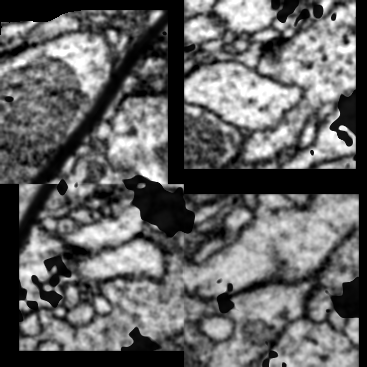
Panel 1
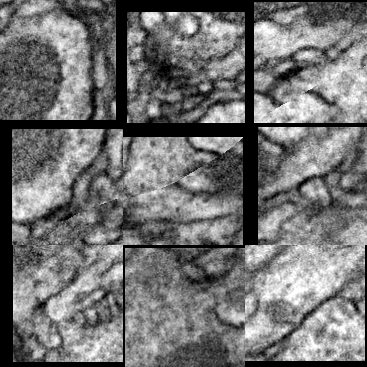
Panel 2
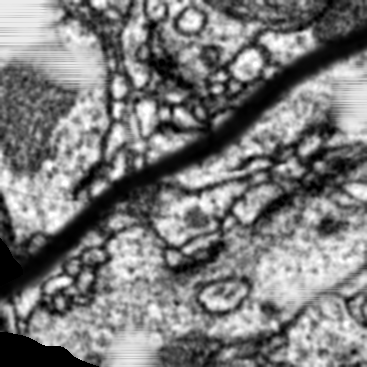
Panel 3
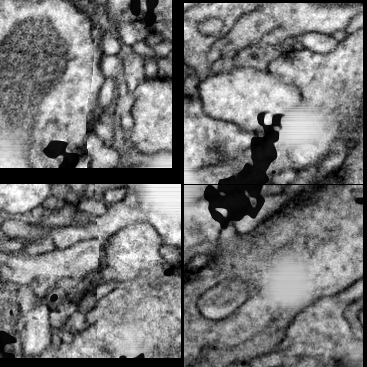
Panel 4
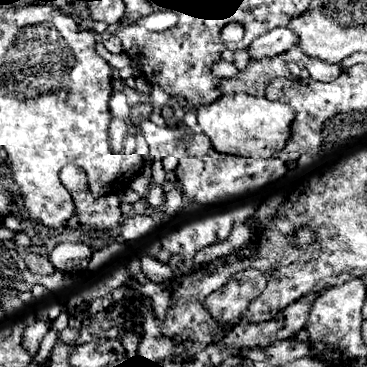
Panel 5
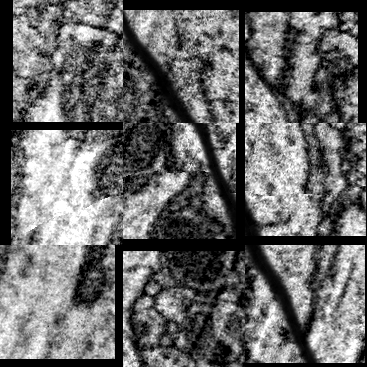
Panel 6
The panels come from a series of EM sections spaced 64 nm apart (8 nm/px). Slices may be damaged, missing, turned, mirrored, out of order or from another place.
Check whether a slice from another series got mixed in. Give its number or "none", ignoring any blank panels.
6

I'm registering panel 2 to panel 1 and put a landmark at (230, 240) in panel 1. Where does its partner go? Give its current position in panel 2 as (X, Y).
(269, 232)

